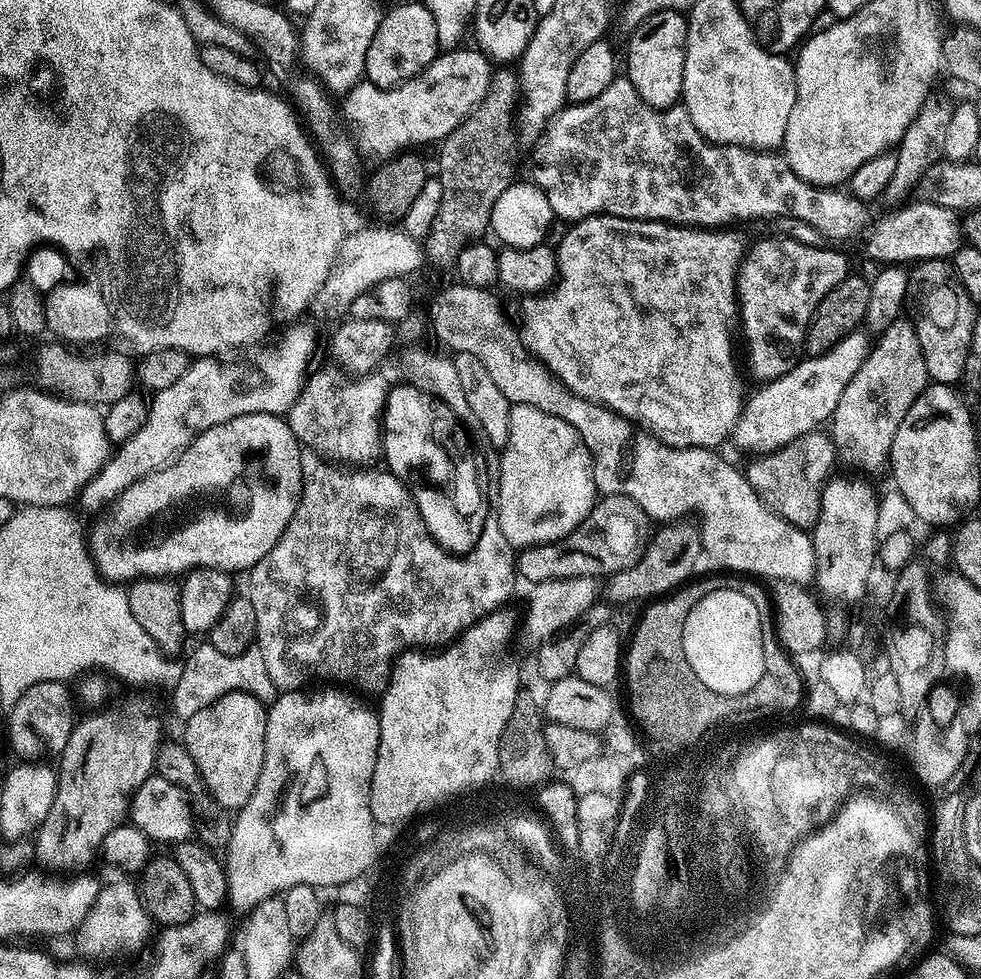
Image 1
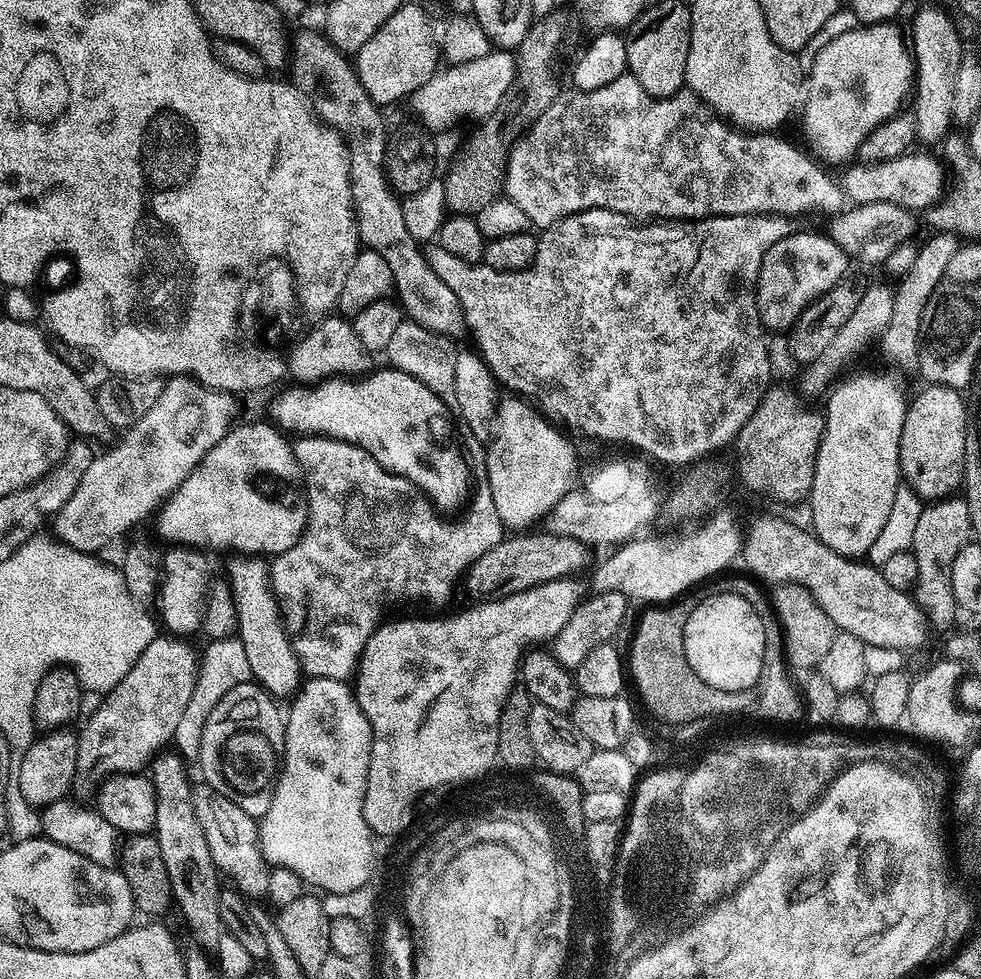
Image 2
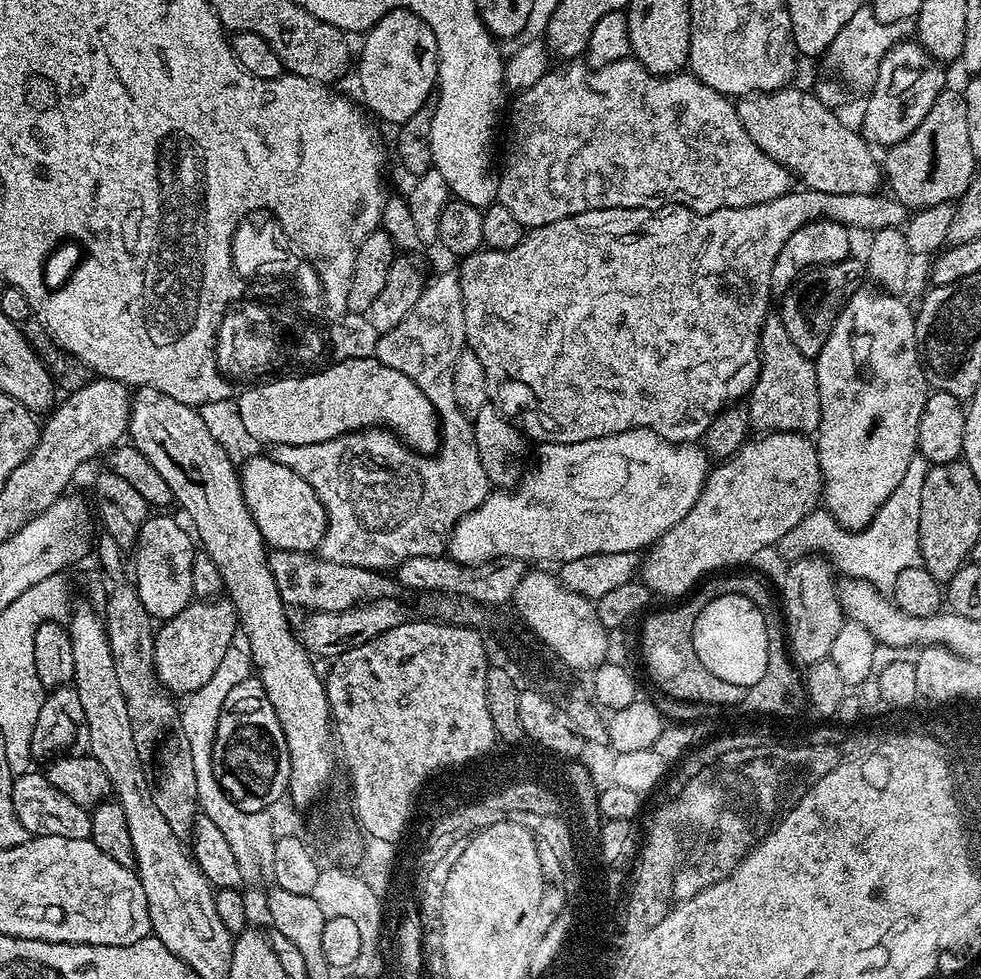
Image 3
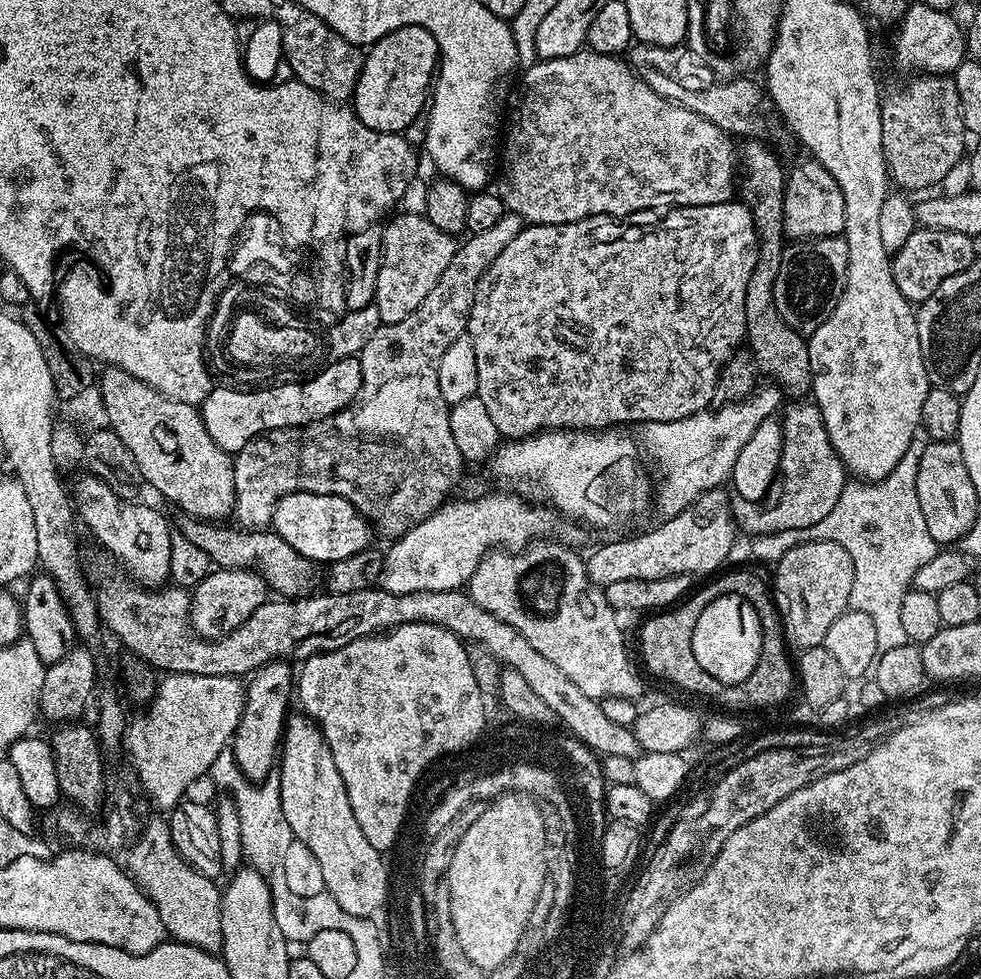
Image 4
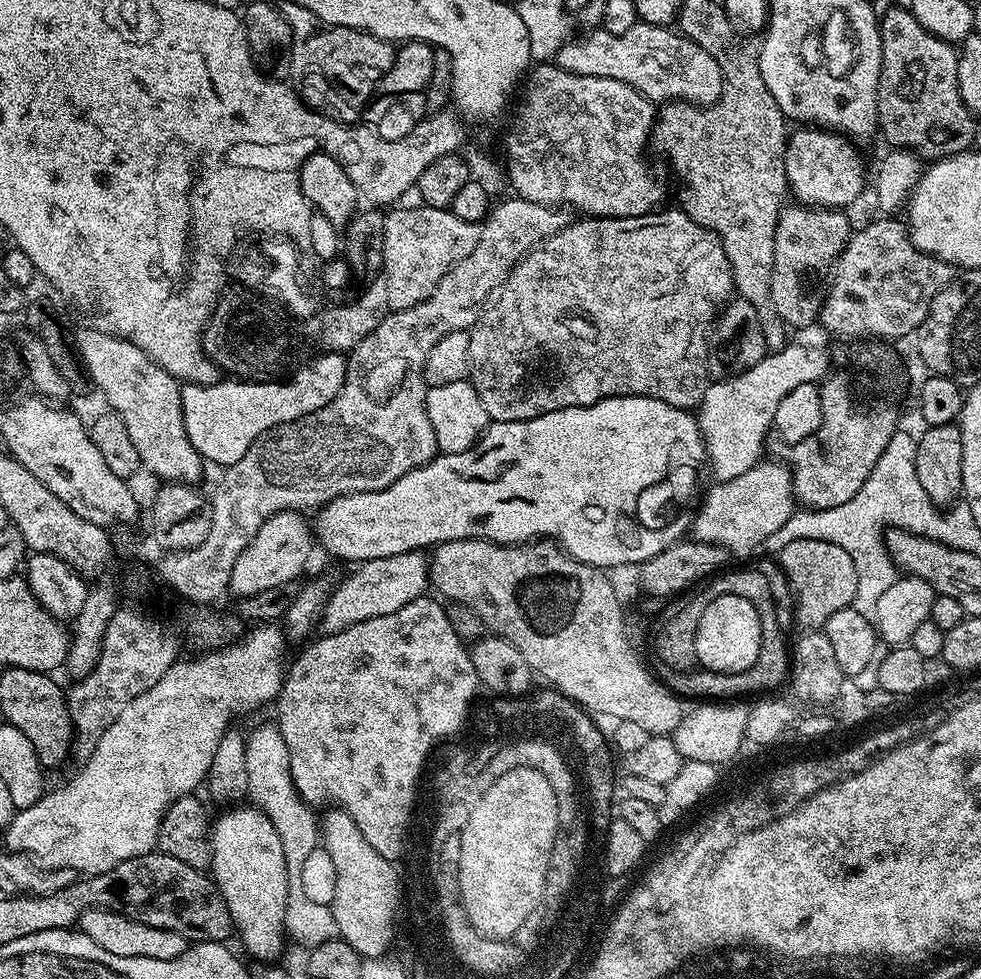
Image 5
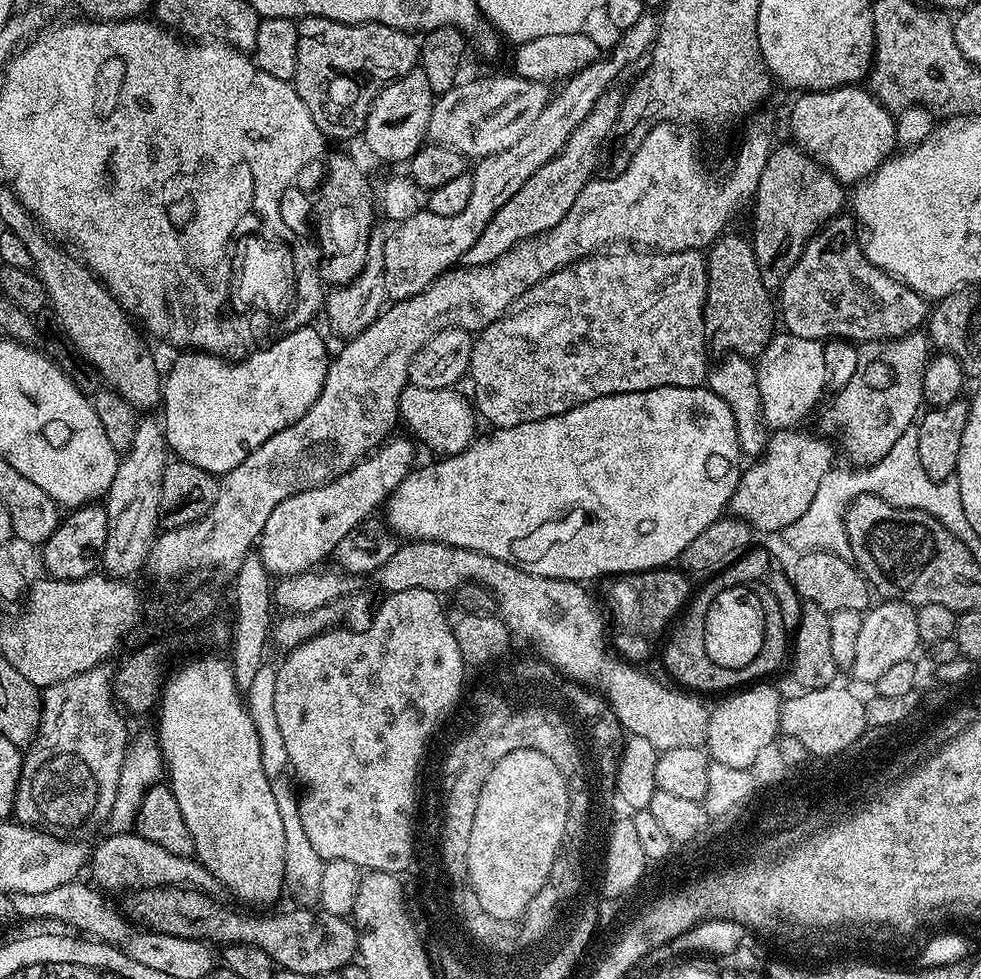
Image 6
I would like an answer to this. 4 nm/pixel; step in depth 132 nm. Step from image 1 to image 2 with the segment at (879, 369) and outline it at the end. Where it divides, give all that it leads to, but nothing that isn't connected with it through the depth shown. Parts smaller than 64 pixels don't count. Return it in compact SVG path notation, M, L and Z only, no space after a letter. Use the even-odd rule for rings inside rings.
M932 232L929 237L925 244L923 242L919 245L917 258L911 263L910 270L901 275L894 284L894 308L880 343L884 346L885 354L896 364L915 365L916 355L920 349L922 310L926 310L926 302L930 302L930 294L934 294L937 286L945 283L946 265L949 264L954 250L958 250L961 246L957 236L949 232Z

